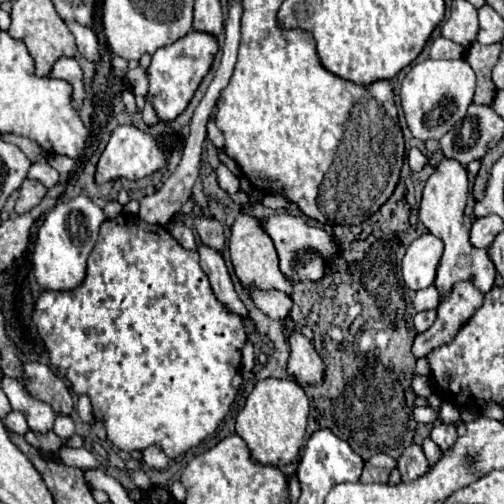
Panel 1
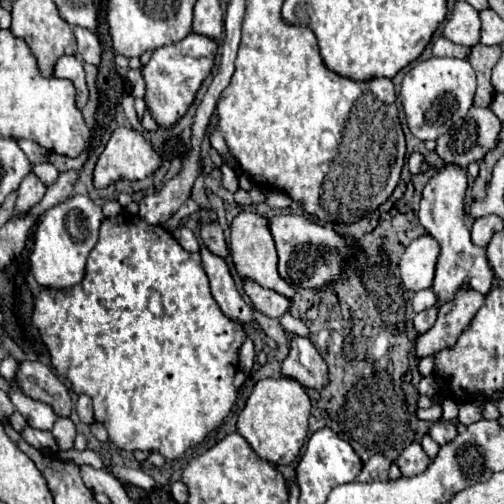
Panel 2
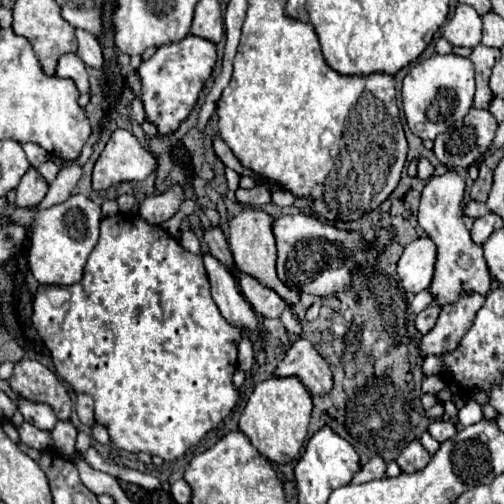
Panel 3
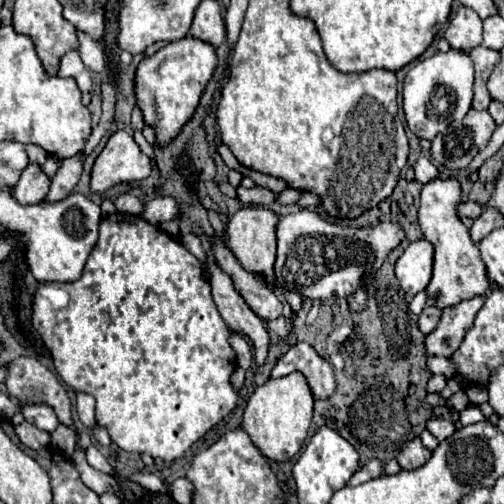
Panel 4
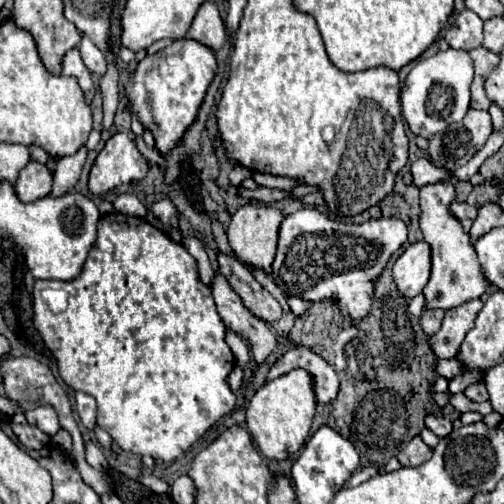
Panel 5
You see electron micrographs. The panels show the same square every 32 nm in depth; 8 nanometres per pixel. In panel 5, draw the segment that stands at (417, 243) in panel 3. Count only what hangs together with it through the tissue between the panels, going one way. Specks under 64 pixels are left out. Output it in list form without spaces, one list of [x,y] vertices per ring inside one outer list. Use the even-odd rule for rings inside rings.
[[[414,242],[410,244],[404,254],[394,262],[394,280],[398,290],[406,298],[414,298],[424,290],[428,284],[432,268],[432,250],[428,248],[428,242]]]

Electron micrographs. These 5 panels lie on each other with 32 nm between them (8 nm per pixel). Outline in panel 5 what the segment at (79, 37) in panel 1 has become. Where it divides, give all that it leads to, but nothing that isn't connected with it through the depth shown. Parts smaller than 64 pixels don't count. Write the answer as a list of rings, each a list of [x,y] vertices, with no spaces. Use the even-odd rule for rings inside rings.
[[[82,34],[82,40],[80,40],[80,54],[82,54],[82,60],[84,64],[96,72],[96,74],[104,74],[106,72],[106,58],[104,54],[100,52],[100,48],[96,48],[96,44],[92,44],[92,40],[88,36]]]

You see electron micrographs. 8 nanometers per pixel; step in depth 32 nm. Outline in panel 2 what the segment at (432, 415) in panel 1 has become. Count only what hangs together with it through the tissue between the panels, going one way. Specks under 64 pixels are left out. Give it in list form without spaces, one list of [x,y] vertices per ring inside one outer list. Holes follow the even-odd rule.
[[[435,404],[428,409],[417,410],[417,417],[424,421],[434,422],[441,418],[442,416],[442,407],[441,405]]]

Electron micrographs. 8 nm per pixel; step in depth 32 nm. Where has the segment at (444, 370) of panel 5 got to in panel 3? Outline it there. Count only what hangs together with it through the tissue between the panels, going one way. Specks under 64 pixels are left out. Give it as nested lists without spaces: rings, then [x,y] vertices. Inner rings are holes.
[[[426,356],[424,358],[422,372],[426,376],[442,374],[442,370],[444,370],[444,364],[442,364],[440,358],[436,358],[436,356]]]

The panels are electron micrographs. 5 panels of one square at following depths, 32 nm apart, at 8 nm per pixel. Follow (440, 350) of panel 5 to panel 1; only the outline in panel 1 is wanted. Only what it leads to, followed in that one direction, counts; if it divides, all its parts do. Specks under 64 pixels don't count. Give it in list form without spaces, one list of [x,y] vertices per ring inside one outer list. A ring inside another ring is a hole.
[[[470,280],[456,282],[454,288],[446,296],[442,296],[438,316],[432,328],[414,338],[414,358],[424,358],[430,350],[450,342],[454,334],[460,330],[460,326],[474,314],[474,310],[480,308],[482,298],[484,294]]]

